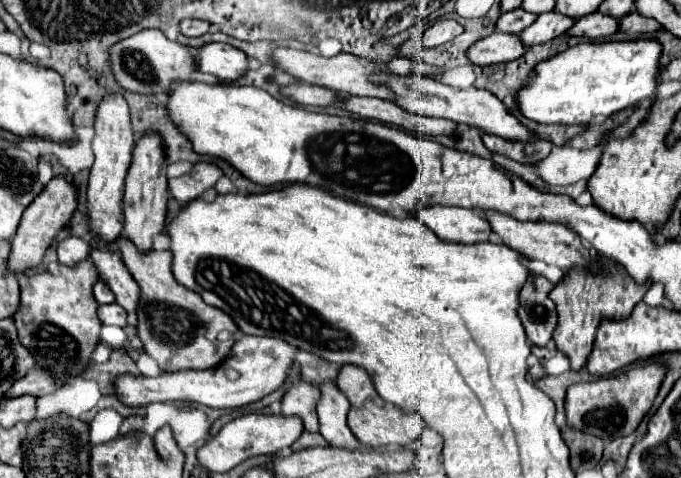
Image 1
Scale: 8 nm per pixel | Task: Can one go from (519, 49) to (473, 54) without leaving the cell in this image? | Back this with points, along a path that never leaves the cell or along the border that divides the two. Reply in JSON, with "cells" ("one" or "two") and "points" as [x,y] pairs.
{"cells":"one","points":[[499,54]]}

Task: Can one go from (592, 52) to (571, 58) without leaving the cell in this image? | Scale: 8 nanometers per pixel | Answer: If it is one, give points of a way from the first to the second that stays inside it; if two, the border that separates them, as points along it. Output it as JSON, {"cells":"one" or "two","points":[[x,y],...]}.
{"cells":"one","points":[[581,59]]}

